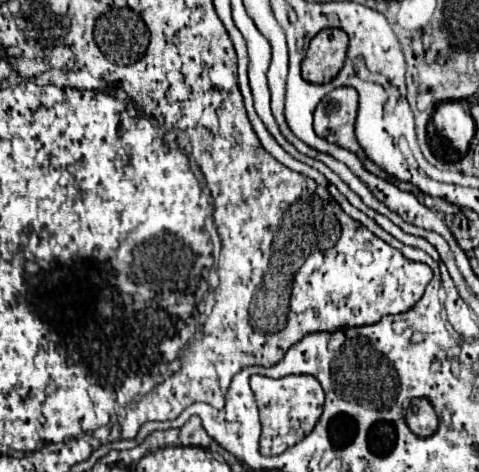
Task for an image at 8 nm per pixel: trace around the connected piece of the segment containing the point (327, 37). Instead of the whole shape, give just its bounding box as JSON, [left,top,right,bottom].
[302,28,348,84]

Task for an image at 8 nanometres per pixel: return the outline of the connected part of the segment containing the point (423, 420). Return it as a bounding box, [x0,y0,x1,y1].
[406,398,438,438]

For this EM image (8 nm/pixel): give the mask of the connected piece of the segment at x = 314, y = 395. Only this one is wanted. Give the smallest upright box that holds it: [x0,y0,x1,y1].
[250,376,324,456]

